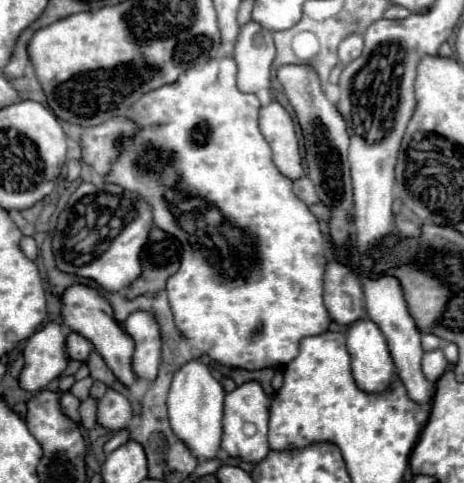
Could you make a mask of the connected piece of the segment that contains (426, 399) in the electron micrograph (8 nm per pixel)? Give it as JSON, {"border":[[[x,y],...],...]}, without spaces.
{"border":[[[363,260],[363,292],[365,292],[367,312],[369,312],[371,320],[381,328],[381,332],[387,338],[391,356],[393,356],[395,366],[397,366],[399,380],[403,382],[409,400],[413,400],[419,406],[427,406],[431,402],[431,382],[423,376],[423,370],[421,370],[421,358],[425,352],[421,348],[421,334],[419,334],[413,318],[407,312],[401,284],[391,276],[371,278],[369,268],[371,268],[371,260]]]}

